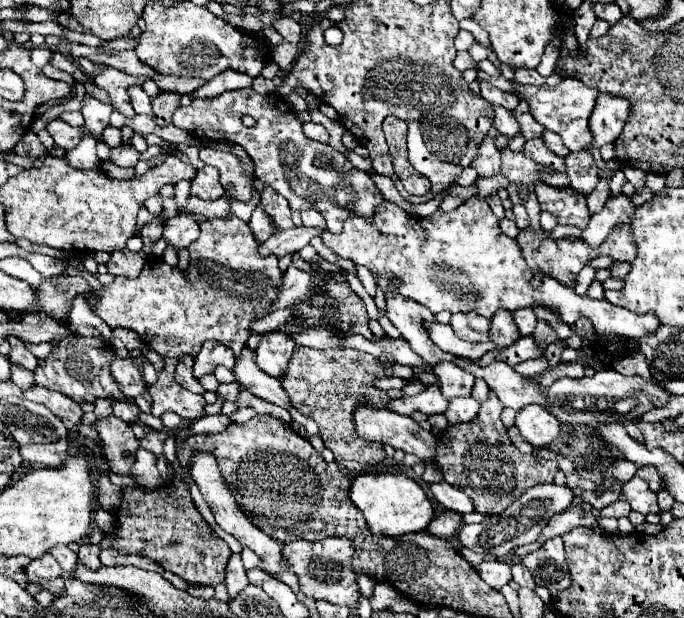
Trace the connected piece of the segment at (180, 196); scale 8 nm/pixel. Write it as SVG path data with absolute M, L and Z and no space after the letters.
M182 180L174 186L174 194L176 194L176 204L178 204L178 212L186 212L186 196L190 196L190 182Z

